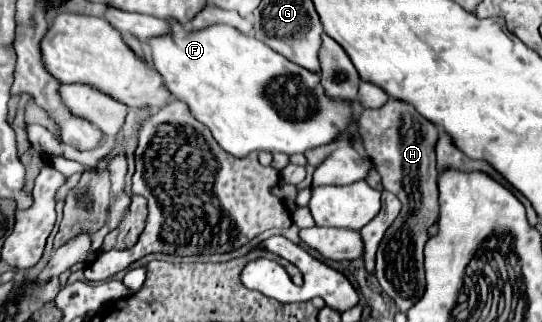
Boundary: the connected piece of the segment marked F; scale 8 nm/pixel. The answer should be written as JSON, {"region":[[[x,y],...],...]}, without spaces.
{"region":[[[171,20],[171,34],[151,38],[147,44],[151,48],[153,68],[163,76],[167,90],[177,100],[185,102],[193,118],[205,124],[219,146],[233,156],[247,156],[253,150],[295,154],[329,144],[337,136],[349,138],[347,130],[353,124],[353,112],[361,108],[359,102],[347,104],[329,100],[319,82],[319,74],[289,62],[267,44],[241,34],[227,24],[215,24],[203,30],[185,30],[183,24]]]}

